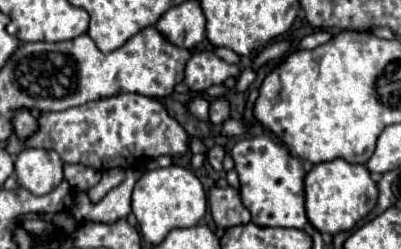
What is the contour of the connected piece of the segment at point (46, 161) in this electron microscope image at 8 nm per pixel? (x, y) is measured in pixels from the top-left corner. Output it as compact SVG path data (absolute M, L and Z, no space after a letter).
M24 148L16 158L16 180L36 196L52 192L62 182L62 160L52 150Z

